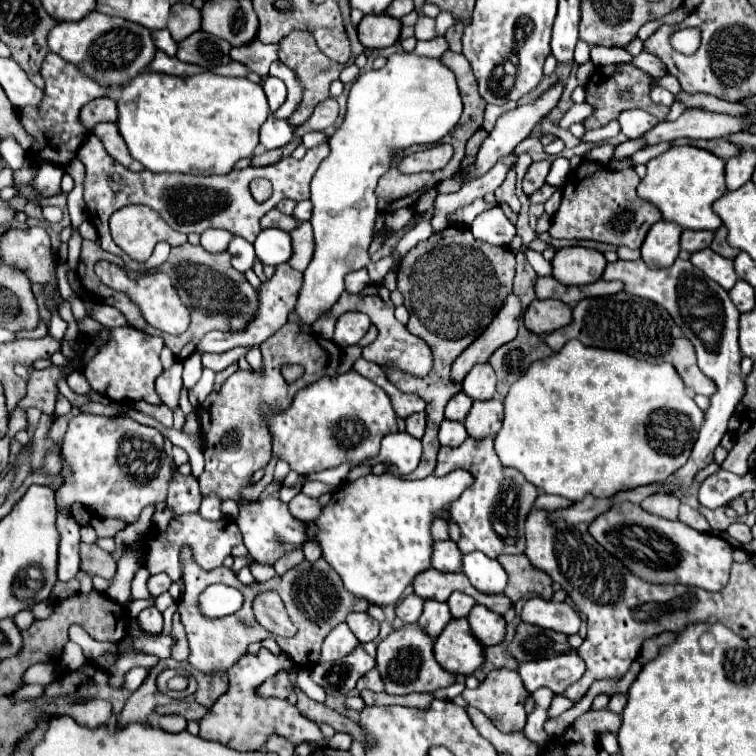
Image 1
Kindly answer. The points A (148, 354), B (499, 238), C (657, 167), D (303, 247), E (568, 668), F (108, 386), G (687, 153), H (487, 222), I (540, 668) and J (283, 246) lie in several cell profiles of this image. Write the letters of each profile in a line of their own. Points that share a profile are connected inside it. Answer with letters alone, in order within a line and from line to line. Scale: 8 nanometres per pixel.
A F
B H
C G
D
E I
J

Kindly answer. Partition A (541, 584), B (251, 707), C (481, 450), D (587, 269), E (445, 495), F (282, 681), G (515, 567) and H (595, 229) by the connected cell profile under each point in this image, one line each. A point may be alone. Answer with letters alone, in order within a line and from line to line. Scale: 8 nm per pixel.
A G
B
C
D
E
F
H

